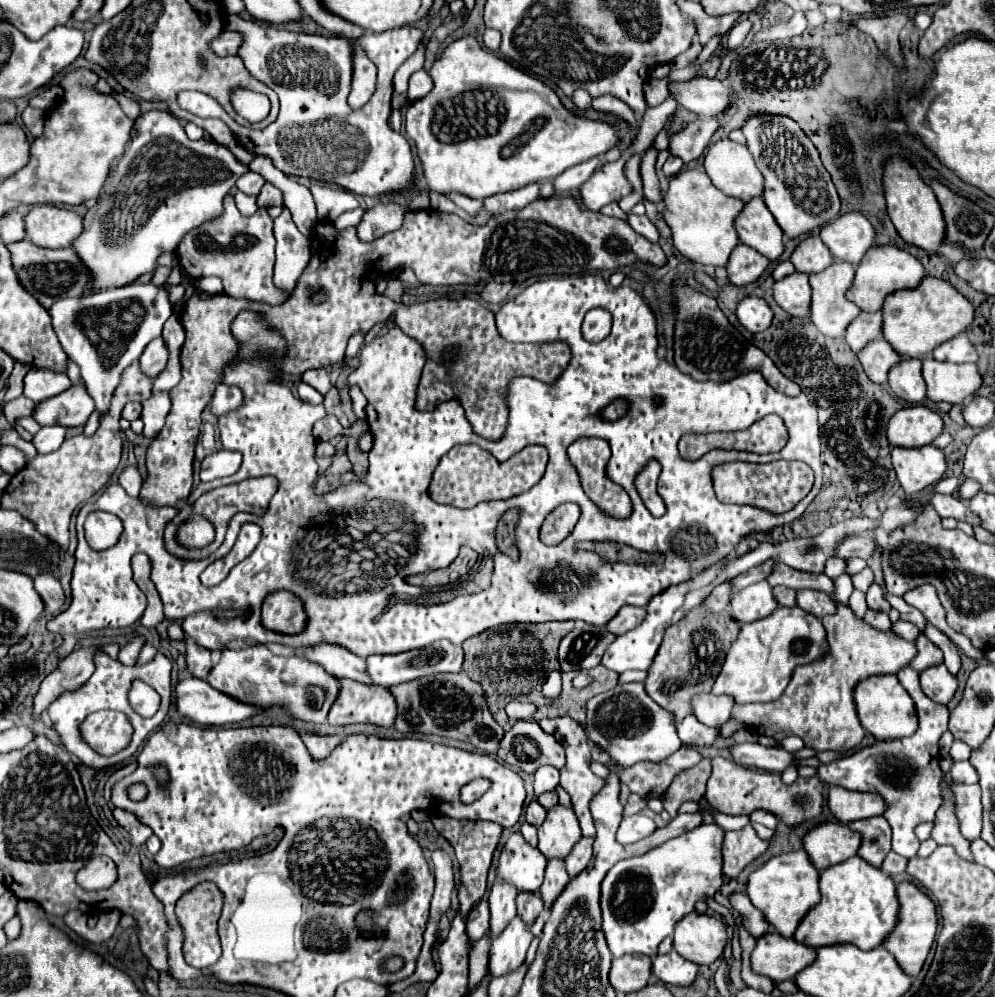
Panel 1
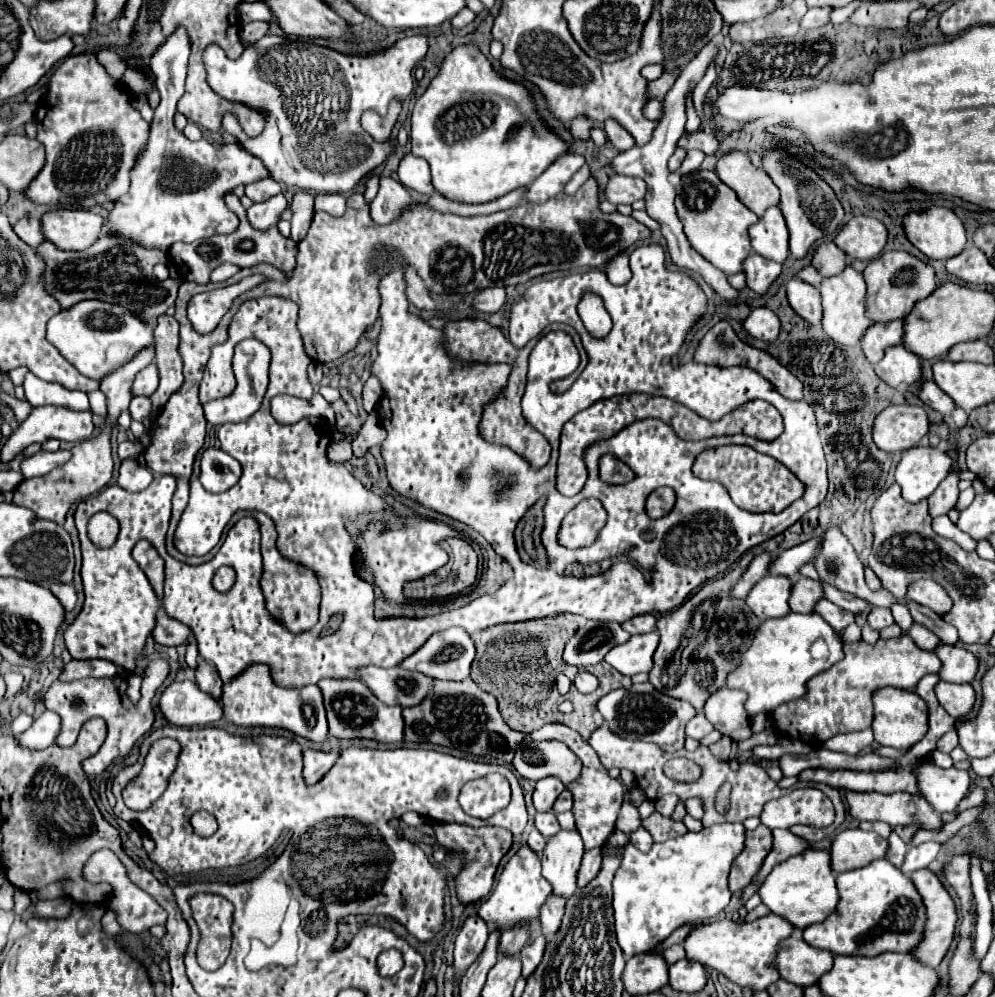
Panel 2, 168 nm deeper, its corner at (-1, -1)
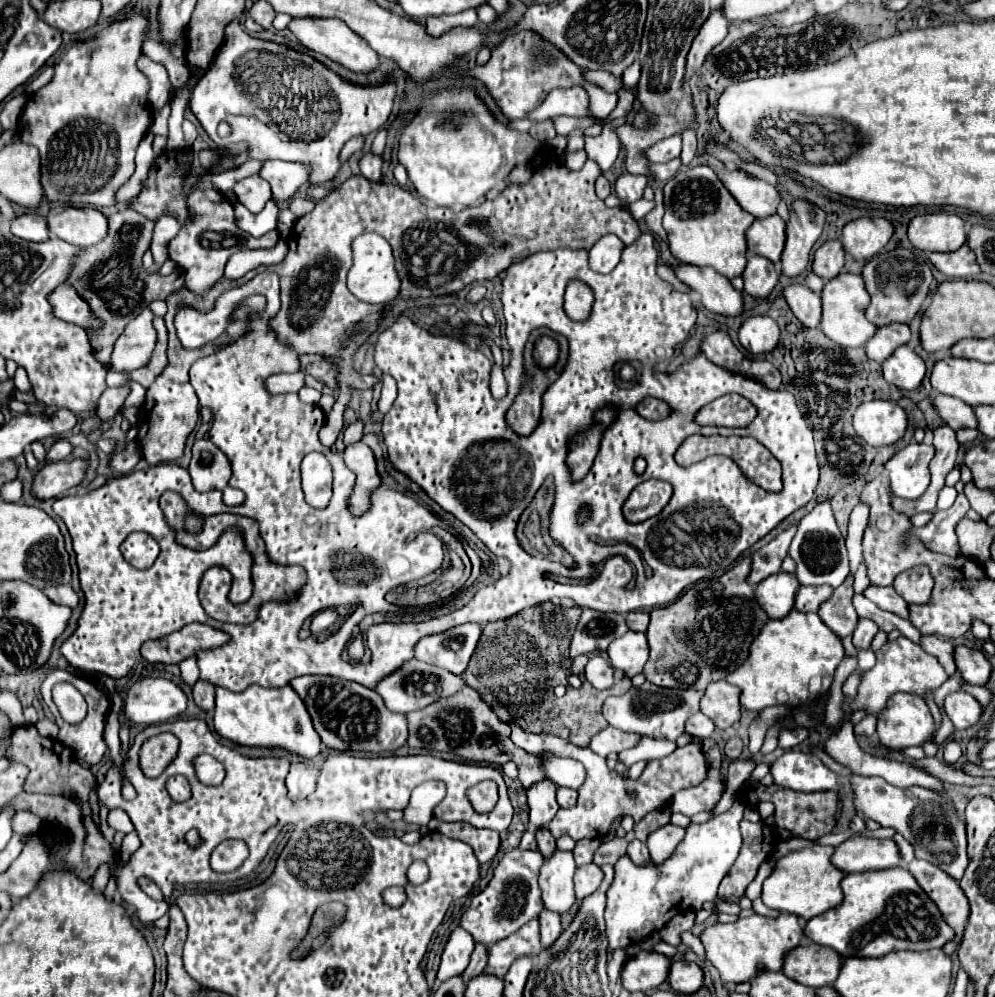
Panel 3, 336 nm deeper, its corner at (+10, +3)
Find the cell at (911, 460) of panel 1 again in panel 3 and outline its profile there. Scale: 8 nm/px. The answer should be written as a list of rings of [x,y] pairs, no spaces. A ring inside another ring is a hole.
[[[909,443],[885,463],[891,489],[897,497],[917,499],[925,493],[929,487],[929,461],[933,453],[935,449],[927,443]]]

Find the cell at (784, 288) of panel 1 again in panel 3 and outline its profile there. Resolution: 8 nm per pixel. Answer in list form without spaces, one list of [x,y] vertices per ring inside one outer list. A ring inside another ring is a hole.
[[[789,285],[783,289],[783,297],[787,299],[793,315],[805,327],[817,327],[821,321],[821,297],[813,293],[807,285]]]

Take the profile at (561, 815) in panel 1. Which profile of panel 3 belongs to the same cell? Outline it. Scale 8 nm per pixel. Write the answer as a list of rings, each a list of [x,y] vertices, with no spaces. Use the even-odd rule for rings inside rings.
[[[557,849],[549,859],[545,859],[539,873],[539,887],[547,909],[565,913],[575,905],[577,897],[573,891],[573,871],[575,861],[571,851]]]

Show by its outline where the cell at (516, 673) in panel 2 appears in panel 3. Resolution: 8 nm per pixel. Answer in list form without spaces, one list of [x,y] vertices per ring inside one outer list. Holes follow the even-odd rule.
[[[545,603],[545,607],[529,607],[509,619],[487,623],[461,679],[481,693],[501,721],[515,723],[531,733],[555,733],[575,745],[589,745],[591,737],[607,727],[607,721],[601,715],[603,701],[609,695],[623,695],[629,691],[631,679],[623,671],[615,671],[611,689],[595,689],[585,679],[585,665],[597,653],[587,653],[573,659],[573,673],[581,677],[583,685],[579,689],[567,685],[567,693],[561,699],[553,695],[553,683],[563,685],[561,663],[569,657],[569,641],[579,615],[579,607]]]

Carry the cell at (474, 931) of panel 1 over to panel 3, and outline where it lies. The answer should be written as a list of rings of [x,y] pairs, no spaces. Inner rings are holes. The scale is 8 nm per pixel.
[[[457,927],[447,945],[445,945],[445,951],[441,955],[441,965],[439,965],[439,971],[437,971],[437,979],[439,981],[447,981],[455,975],[461,975],[465,971],[465,967],[469,965],[469,957],[475,949],[475,941],[469,933],[465,933],[463,927]]]

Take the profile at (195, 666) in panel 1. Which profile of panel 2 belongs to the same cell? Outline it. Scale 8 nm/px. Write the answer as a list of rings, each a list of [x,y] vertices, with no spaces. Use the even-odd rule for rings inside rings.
[[[202,659],[198,661],[198,669],[196,669],[196,683],[204,693],[210,693],[214,699],[220,699],[222,695],[222,679],[216,675],[216,669],[210,667],[208,663],[204,663]]]

